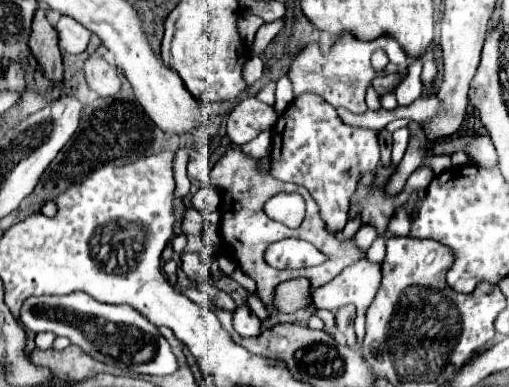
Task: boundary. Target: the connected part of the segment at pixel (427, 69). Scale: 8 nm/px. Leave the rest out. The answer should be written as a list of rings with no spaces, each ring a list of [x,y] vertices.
[[[425,60],[425,62],[423,62],[423,74],[421,74],[423,84],[433,84],[433,82],[435,82],[435,76],[437,76],[435,60]]]

